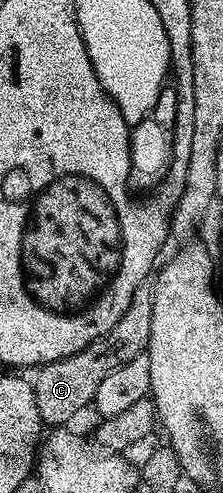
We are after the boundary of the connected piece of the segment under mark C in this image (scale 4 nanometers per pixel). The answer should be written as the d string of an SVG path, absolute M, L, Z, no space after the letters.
M142 286L135 290L131 298L131 306L123 310L123 318L107 330L95 342L88 344L83 350L71 354L62 360L40 365L32 377L31 383L35 394L35 406L39 410L39 418L45 426L65 426L86 407L92 405L95 390L99 390L99 382L111 374L111 370L119 370L123 362L131 362L139 353L146 351L151 338L151 310L153 309L152 287Z

